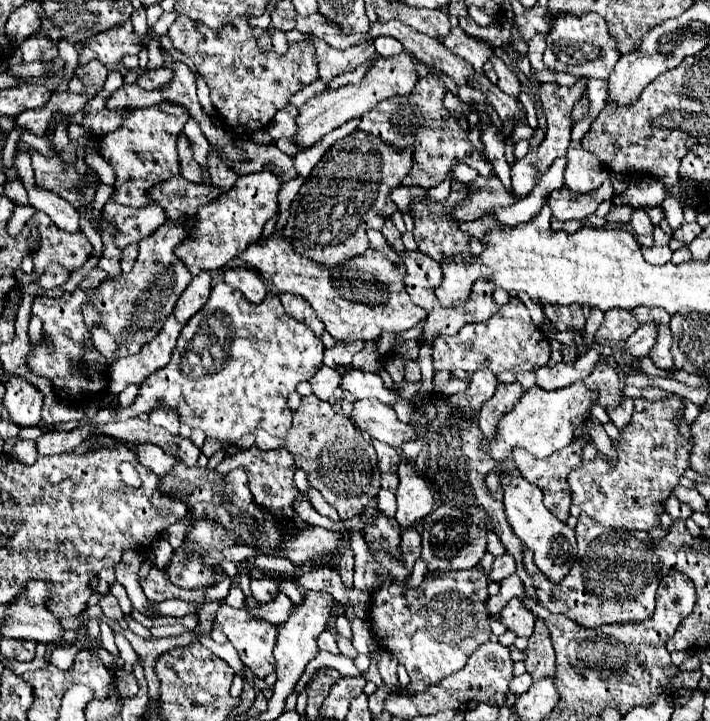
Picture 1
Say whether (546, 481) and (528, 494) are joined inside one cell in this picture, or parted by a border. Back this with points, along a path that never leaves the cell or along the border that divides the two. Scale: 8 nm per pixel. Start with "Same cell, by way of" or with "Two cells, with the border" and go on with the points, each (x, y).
Two cells, with the border (518, 470), (520, 470), (521, 475), (530, 484), (536, 485), (543, 492), (545, 507), (559, 521), (567, 522)

